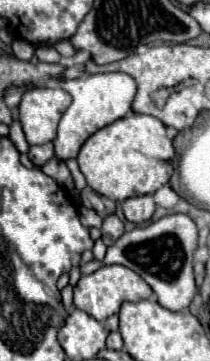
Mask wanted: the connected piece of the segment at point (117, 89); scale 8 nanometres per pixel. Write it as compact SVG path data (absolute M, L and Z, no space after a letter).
M110 72L110 74L92 74L76 80L60 82L60 86L72 96L72 104L62 114L62 120L58 124L58 136L54 140L54 154L56 160L66 162L70 158L76 158L82 144L100 128L124 118L130 112L136 84L134 80L124 72Z

